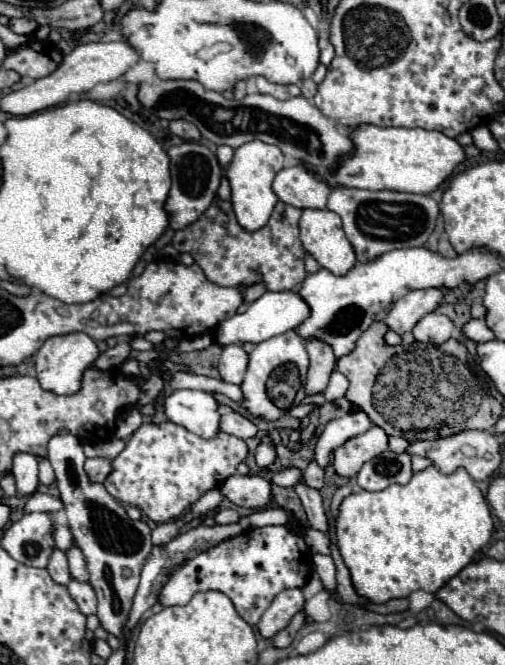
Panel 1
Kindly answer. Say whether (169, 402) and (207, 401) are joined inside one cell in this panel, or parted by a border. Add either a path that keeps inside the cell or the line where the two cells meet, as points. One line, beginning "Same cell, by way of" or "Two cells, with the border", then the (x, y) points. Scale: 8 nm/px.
Same cell, by way of (174, 399)

